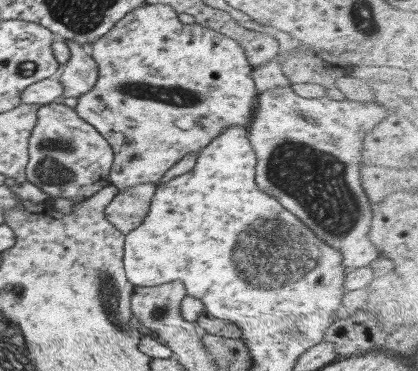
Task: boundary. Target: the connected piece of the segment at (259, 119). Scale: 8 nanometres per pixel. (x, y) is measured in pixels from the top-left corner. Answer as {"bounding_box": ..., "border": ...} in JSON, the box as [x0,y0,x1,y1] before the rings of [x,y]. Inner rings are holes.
{"bounding_box":[248,87,386,270],"border":[[[291,87],[266,91],[258,97],[254,117],[249,123],[248,139],[257,160],[256,185],[304,222],[316,236],[342,254],[342,264],[349,270],[368,266],[380,257],[369,237],[373,204],[370,203],[360,177],[364,137],[386,117],[386,109],[378,103],[334,101],[328,96],[303,99]]]}

